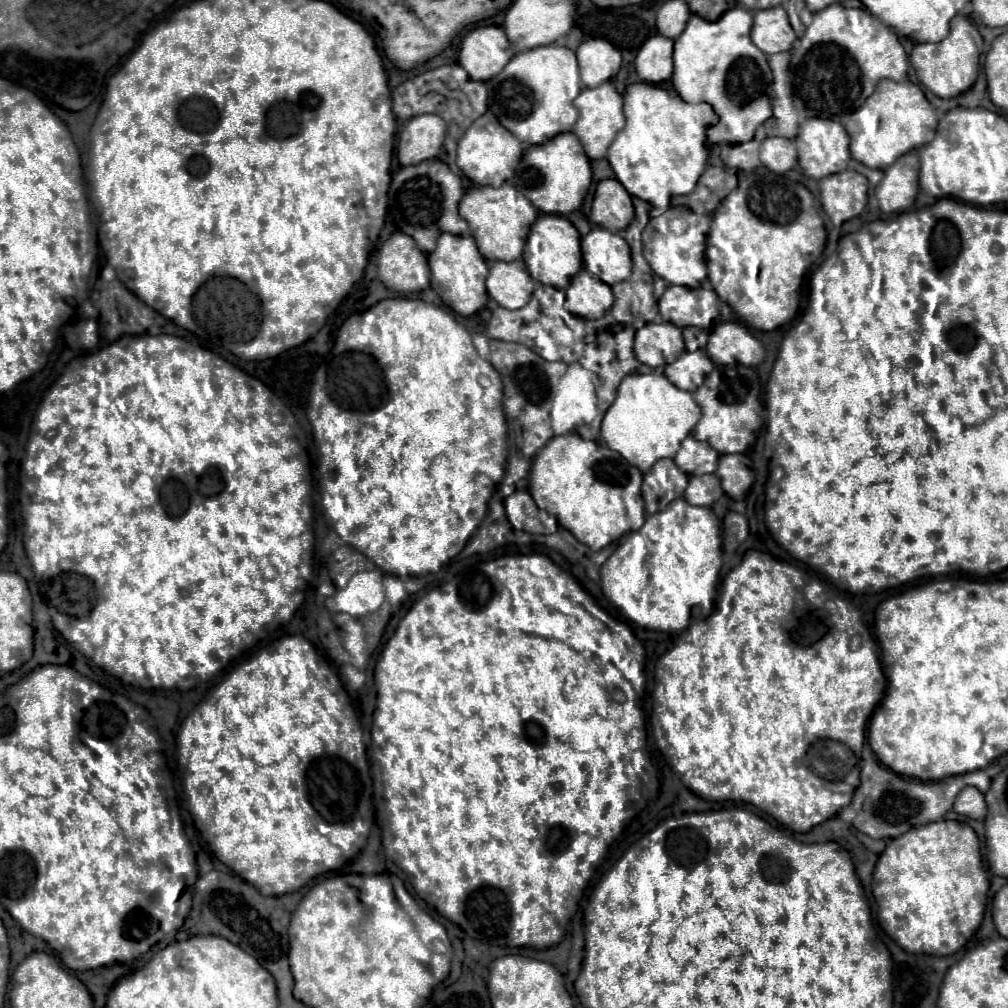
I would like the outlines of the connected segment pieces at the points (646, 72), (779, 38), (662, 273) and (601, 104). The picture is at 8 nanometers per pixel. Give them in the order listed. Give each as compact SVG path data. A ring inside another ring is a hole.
M662 34L650 36L634 62L638 76L650 84L666 82L672 76L672 48L674 40L666 40Z
M778 6L766 8L766 12L756 12L750 38L764 54L778 54L792 48L796 34L788 22L786 10Z
M670 208L666 214L652 218L648 226L642 232L642 244L644 244L644 258L648 260L654 274L664 278L668 284L680 284L688 288L698 288L706 280L706 237L710 228L710 216L706 214L694 214L688 208ZM682 220L684 230L680 234L672 232L670 222Z
M604 82L596 88L584 88L578 98L574 100L574 106L578 108L580 116L574 124L574 134L578 140L582 140L582 146L586 148L586 154L590 160L598 160L606 156L606 150L614 136L624 128L624 112L622 112L622 96L616 92L612 82Z

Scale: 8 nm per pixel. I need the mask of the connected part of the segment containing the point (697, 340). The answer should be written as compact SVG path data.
M684 328L682 334L684 334L684 342L686 342L686 350L688 352L704 349L709 338L707 332L698 328Z

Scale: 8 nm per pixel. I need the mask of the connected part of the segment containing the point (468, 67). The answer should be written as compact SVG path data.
M478 26L464 36L458 62L472 80L488 82L512 56L514 50L500 26Z

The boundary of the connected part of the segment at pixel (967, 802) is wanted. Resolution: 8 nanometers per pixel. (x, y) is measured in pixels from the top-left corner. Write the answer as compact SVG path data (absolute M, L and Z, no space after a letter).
M966 786L954 800L954 812L974 818L974 820L984 820L986 816L984 794L974 786Z

